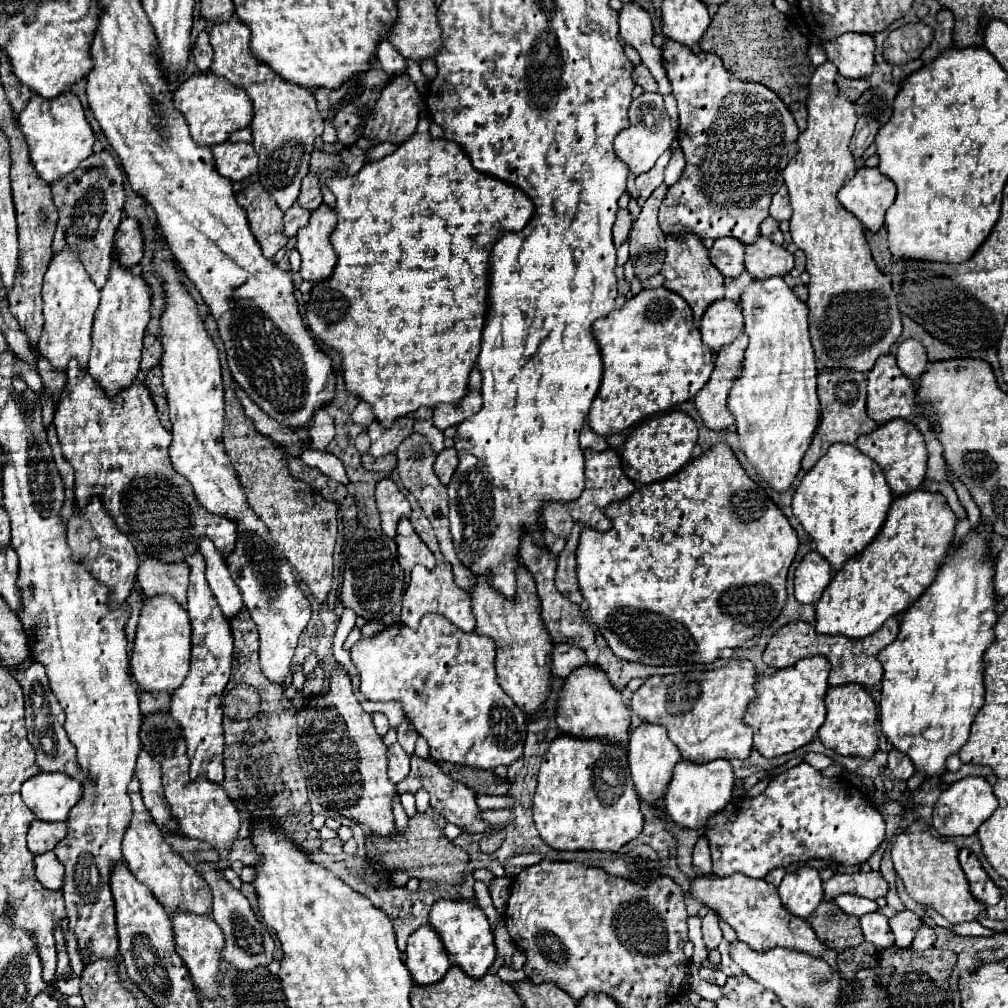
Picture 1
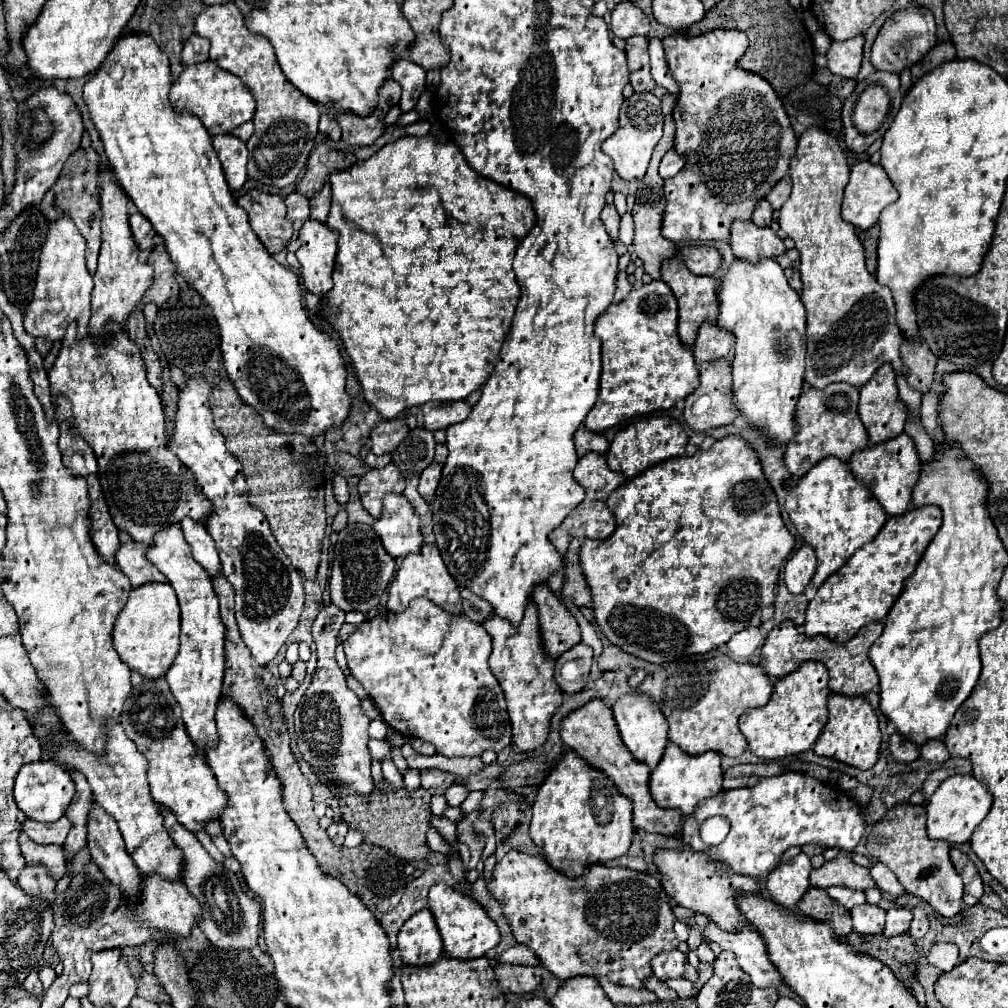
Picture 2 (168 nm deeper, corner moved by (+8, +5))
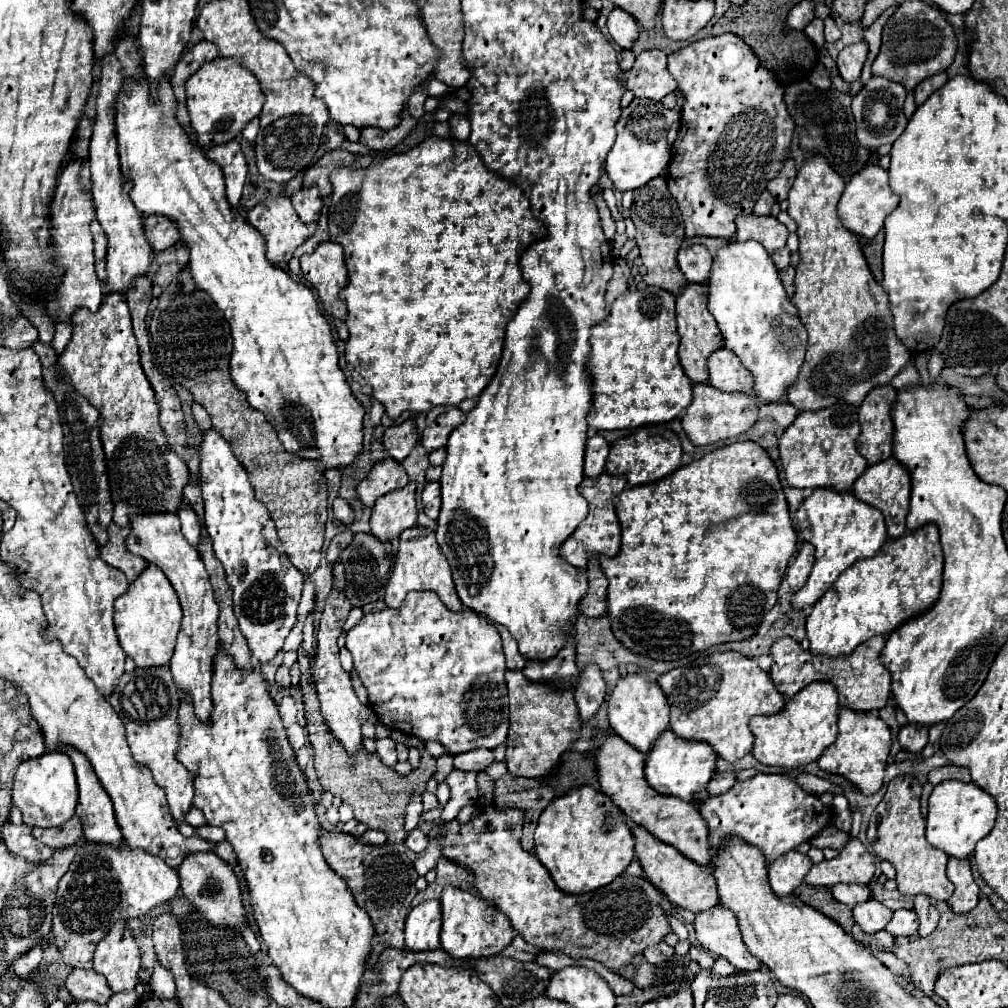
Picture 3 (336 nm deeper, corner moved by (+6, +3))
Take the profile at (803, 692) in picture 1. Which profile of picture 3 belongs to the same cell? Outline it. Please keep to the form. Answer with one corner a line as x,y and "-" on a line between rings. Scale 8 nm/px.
811,682
803,690
799,690
793,698
787,698
781,712
771,716
753,716
749,720
749,728
755,736
753,756
761,764
795,768
809,764
821,756
821,752
835,742
837,738
837,690
831,682

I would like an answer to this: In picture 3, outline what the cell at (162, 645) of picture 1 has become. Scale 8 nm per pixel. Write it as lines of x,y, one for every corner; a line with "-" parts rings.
149,564
145,572
131,582
129,590
119,596
115,602
115,630
123,652
133,658
135,666
151,668
151,666
165,666
169,664
175,640
181,628
181,606
179,598
171,586
171,582
157,570
157,566

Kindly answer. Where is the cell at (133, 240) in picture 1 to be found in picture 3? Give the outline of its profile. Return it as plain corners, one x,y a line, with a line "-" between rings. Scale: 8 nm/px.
145,216
145,236
155,252
171,248
179,240
177,226
163,216

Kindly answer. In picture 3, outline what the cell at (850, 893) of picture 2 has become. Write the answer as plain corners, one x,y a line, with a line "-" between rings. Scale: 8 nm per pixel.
835,884
831,888
833,896
837,902
847,904
849,908
867,902
869,900
869,886
859,886
859,884

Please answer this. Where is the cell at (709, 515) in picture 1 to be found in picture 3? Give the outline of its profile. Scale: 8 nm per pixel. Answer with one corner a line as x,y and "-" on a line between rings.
735,442
731,446
713,450
713,452
705,454
703,458
693,460
687,466
681,466
679,470
669,474
665,480
625,488
619,494
619,500
615,498
613,504
619,504
615,512
619,514
619,524
621,524
621,548
619,548
619,554
613,558
599,556
599,564
601,564
601,570
605,570
605,576
609,580
607,616
611,620
611,630
625,648
629,648
635,654
653,658
653,660
671,662
671,660
681,660
695,652
709,650
711,646
717,646
723,642
737,642
737,640
751,638
757,632
751,628
757,628
763,622
765,614
775,606
779,584
781,584
785,570
789,566
789,560
797,548
797,534
795,534
791,518
789,518
789,508
787,508
785,494
779,484
777,468
775,468
773,460
769,458
769,454
759,444

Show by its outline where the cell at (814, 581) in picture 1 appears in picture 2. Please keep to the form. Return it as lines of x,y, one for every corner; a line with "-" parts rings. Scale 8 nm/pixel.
803,544
785,564
785,586
791,594
801,594
815,574
817,558
809,544

